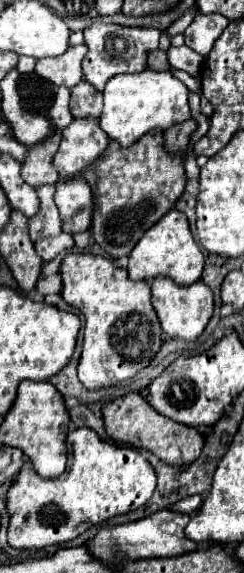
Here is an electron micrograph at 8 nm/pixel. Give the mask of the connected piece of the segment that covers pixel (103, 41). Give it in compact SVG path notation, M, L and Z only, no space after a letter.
M102 22L90 24L88 28L84 28L84 40L86 40L86 46L90 48L82 62L84 80L92 84L98 92L102 92L110 78L118 74L138 74L146 70L148 54L158 50L160 34L162 32L154 28L124 28L124 26L102 24Z

